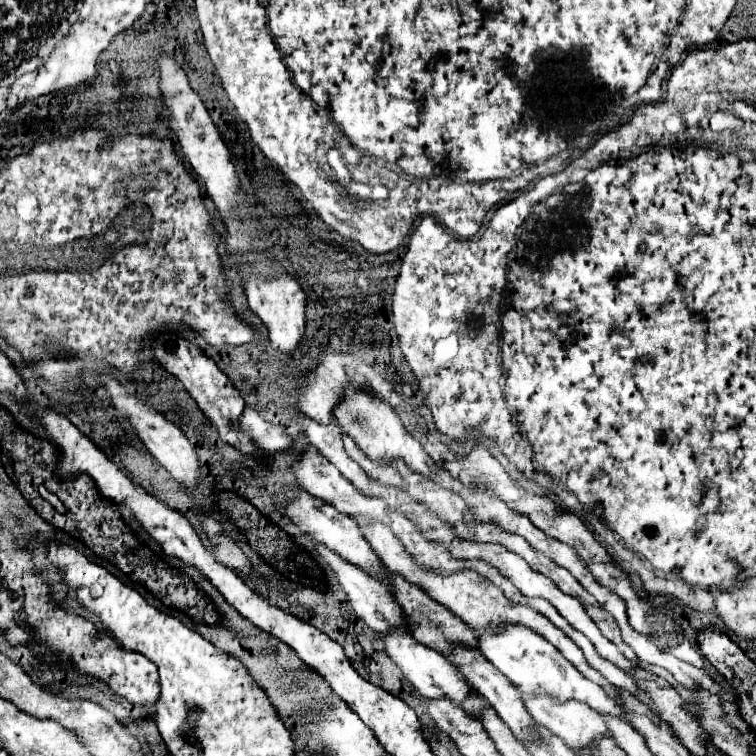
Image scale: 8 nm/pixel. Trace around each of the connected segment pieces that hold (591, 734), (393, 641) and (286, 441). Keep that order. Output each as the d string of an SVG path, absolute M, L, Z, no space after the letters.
M531 697L525 699L525 705L539 725L547 727L553 735L563 739L569 747L573 747L579 753L587 753L593 747L593 743L601 737L613 737L603 717L597 715L597 711L593 711L591 707L585 707L585 703L549 703L549 699L545 697Z
M401 627L399 629L393 629L389 635L383 637L385 641L385 647L387 647L387 655L391 657L391 661L403 671L405 679L413 685L413 689L427 697L427 699L437 699L437 697L447 697L451 699L457 707L463 705L463 701L469 697L469 695L475 695L475 689L469 687L465 675L451 663L447 661L443 655L439 655L437 651L425 647L425 645L419 645L411 635L407 635Z
M245 407L245 413L239 419L239 429L247 431L253 437L253 441L271 455L285 453L285 451L293 449L293 437L287 435L285 427L265 421L251 407Z

